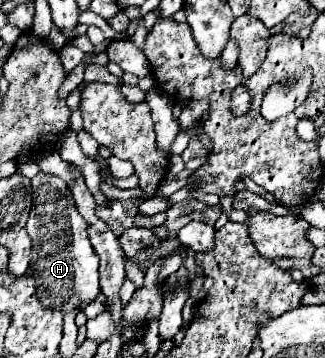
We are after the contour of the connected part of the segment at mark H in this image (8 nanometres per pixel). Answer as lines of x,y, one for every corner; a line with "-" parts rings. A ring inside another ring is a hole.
37,173
31,179
33,187
33,207
27,221
29,237
33,241
33,263
31,271
37,281
37,293
49,301
49,305
59,307
69,313
85,303
95,301
101,293
99,287
99,257
87,235
87,221
79,215
67,183
55,175

